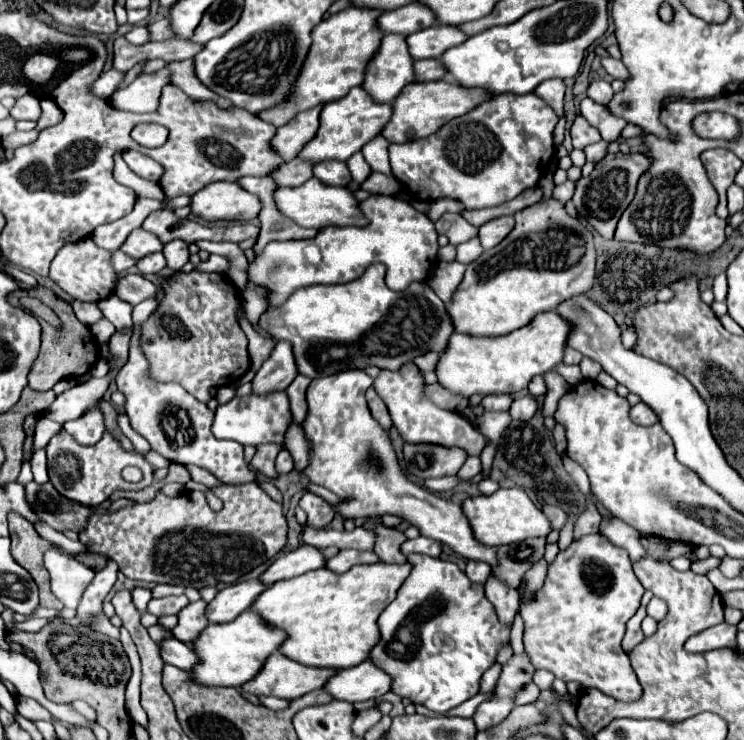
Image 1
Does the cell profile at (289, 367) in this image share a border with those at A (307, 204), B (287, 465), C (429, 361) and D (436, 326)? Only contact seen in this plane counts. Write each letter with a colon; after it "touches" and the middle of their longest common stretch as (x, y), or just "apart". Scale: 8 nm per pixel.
A: apart
B: apart
C: apart
D: touches (292, 352)

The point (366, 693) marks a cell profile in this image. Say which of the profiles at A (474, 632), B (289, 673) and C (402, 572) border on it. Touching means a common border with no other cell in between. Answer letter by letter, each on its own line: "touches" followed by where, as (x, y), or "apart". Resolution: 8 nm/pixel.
A: touches (384, 671)
B: touches (330, 678)
C: touches (354, 665)

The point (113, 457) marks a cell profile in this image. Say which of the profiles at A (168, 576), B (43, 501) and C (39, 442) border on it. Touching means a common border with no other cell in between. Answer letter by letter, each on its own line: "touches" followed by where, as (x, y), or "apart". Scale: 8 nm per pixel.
A: touches (101, 503)
B: touches (66, 498)
C: touches (52, 437)

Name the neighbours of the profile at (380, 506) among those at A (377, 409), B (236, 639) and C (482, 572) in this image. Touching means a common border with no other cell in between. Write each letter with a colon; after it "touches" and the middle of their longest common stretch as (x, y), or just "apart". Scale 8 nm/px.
A: touches (372, 414)
B: apart
C: touches (481, 561)

